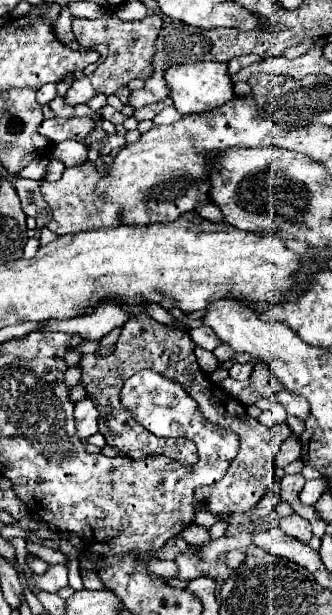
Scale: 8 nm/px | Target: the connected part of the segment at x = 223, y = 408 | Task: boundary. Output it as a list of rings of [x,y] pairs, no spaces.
[[[140,314],[138,318],[124,324],[114,352],[110,352],[108,356],[96,356],[96,354],[82,356],[80,384],[84,386],[86,394],[92,396],[92,400],[96,400],[96,406],[100,408],[100,434],[106,438],[108,446],[118,448],[118,452],[122,456],[128,456],[134,460],[148,456],[152,452],[158,452],[158,454],[164,454],[172,460],[180,460],[182,464],[188,466],[198,460],[196,446],[192,440],[188,440],[188,438],[158,438],[158,436],[146,432],[144,428],[140,428],[140,424],[136,424],[136,420],[132,420],[132,416],[128,416],[128,410],[120,402],[120,390],[122,390],[124,380],[144,368],[158,372],[164,378],[176,380],[198,402],[202,414],[208,420],[216,422],[218,426],[226,426],[240,436],[240,452],[232,460],[226,476],[212,486],[196,488],[196,492],[194,492],[196,506],[200,504],[204,512],[212,512],[216,516],[230,516],[234,512],[246,514],[252,508],[256,508],[258,500],[266,494],[266,490],[274,482],[274,478],[272,478],[274,456],[280,450],[282,440],[286,440],[292,432],[286,424],[268,428],[260,420],[254,420],[252,416],[248,416],[246,406],[240,400],[232,398],[222,386],[214,384],[200,370],[196,356],[194,356],[194,348],[196,348],[196,344],[192,342],[188,332],[172,330],[172,328],[152,320],[150,316]]]

